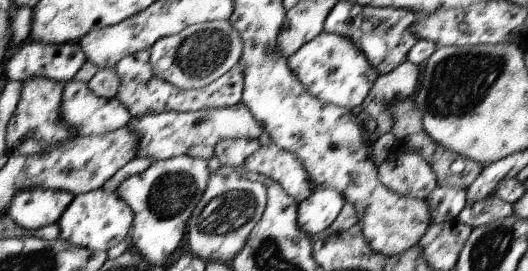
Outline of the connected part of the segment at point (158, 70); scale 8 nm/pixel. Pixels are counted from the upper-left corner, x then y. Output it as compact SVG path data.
M229 20L192 24L180 33L159 39L149 48L149 62L154 75L185 90L198 89L216 81L239 65L243 52L241 35L232 27Z

